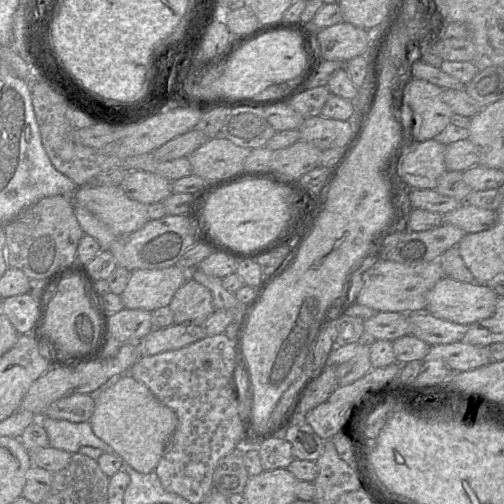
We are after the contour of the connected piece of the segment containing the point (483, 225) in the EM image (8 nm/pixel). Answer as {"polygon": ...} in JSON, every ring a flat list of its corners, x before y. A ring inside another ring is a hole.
{"polygon":[[464,203,461,207,443,214,443,224,457,226,463,229,466,234,472,234,491,228,496,218,496,211]]}

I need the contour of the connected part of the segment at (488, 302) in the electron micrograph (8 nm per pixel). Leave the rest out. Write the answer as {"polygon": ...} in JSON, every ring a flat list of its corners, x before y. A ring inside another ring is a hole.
{"polygon":[[443,277,426,294,426,311,461,325,471,325,491,317,498,296,486,284,463,283]]}

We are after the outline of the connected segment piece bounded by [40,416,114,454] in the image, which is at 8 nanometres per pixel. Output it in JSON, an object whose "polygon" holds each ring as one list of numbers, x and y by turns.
{"polygon":[[41,416,42,426,49,438,49,447,66,451,70,454,78,452,83,446,95,447,105,453,114,453,113,449,98,438,89,422,72,423,66,420,54,420]]}

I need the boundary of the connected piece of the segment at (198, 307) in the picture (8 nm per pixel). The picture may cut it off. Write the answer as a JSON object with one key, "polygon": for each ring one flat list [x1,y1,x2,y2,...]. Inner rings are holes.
{"polygon":[[190,277,176,291,169,307,174,324,204,324,215,311,211,291]]}

